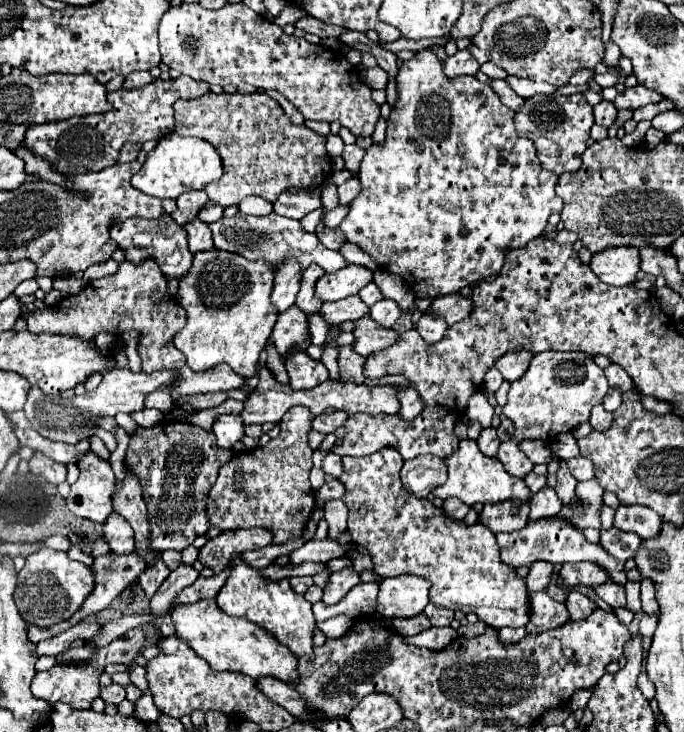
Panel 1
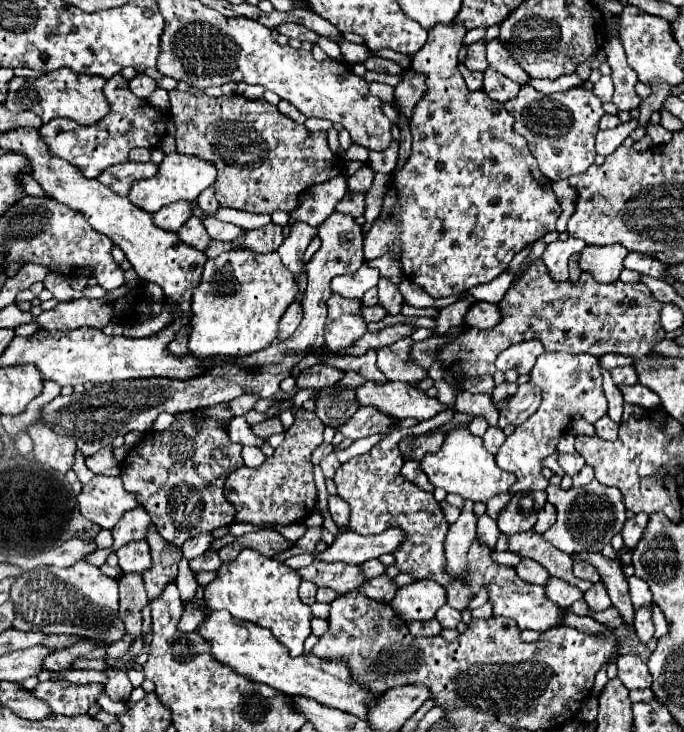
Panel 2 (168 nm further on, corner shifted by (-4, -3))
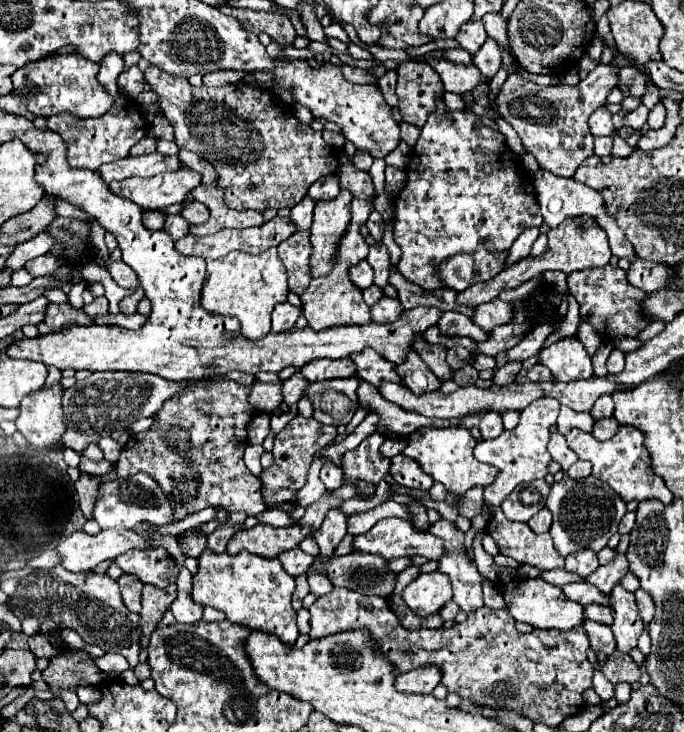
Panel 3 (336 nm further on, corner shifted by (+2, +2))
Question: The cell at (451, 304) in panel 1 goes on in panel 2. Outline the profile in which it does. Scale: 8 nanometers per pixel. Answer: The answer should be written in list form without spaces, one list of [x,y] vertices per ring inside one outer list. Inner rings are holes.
[[[484,301],[472,303],[464,315],[464,323],[468,327],[476,327],[476,329],[490,329],[492,325],[496,325],[496,321],[500,321],[500,313],[498,313],[496,305],[484,303]]]

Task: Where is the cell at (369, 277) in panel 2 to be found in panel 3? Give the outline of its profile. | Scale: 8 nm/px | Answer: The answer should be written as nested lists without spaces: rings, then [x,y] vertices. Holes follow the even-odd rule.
[[[362,260],[362,262],[358,262],[356,266],[352,266],[350,268],[350,280],[358,286],[358,288],[368,288],[368,286],[372,286],[374,284],[374,272],[372,272],[372,268],[370,268],[370,264],[366,262],[366,260]]]

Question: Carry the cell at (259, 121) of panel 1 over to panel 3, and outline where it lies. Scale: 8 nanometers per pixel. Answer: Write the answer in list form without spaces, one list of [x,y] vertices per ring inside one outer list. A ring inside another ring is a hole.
[[[150,64],[144,72],[146,82],[160,98],[164,118],[174,126],[178,148],[192,150],[208,160],[218,176],[220,188],[226,192],[226,204],[234,210],[260,210],[266,208],[292,208],[306,196],[308,188],[322,176],[330,176],[338,168],[338,150],[328,146],[322,132],[314,132],[308,124],[302,124],[290,106],[278,100],[270,90],[256,84],[228,84],[220,88],[200,86],[194,88],[186,78],[172,76]]]

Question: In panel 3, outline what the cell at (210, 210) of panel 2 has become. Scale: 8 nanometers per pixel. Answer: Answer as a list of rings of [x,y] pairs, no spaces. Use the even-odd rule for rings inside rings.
[[[180,149],[178,153],[179,160],[182,164],[194,169],[202,175],[203,183],[211,183],[217,179],[218,174],[207,160],[196,155],[194,152],[186,149]]]

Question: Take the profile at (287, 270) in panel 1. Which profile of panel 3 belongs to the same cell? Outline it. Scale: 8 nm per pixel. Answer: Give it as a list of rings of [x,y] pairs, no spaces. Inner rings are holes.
[[[306,194],[306,196],[292,208],[290,218],[294,220],[294,224],[296,224],[300,230],[308,230],[310,224],[312,224],[312,212],[314,212],[314,200],[310,200],[310,196]]]

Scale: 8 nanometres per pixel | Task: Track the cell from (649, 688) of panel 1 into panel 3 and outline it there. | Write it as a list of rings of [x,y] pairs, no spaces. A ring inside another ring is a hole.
[[[614,652],[608,656],[608,660],[604,664],[600,664],[602,674],[612,682],[612,684],[620,684],[620,682],[638,682],[640,678],[640,666],[624,652]]]

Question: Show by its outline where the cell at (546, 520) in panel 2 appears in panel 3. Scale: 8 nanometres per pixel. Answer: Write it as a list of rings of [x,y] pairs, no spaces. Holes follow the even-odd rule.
[[[542,508],[538,514],[534,514],[534,516],[528,520],[528,526],[530,526],[536,534],[548,532],[548,530],[550,530],[550,524],[552,524],[552,514],[550,514],[548,508]]]

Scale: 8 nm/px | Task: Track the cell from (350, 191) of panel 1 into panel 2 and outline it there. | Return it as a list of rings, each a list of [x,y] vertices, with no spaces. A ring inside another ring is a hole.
[[[364,167],[356,171],[352,177],[348,177],[348,189],[352,189],[352,193],[366,193],[372,185],[372,179],[374,179],[374,171],[370,167]]]

